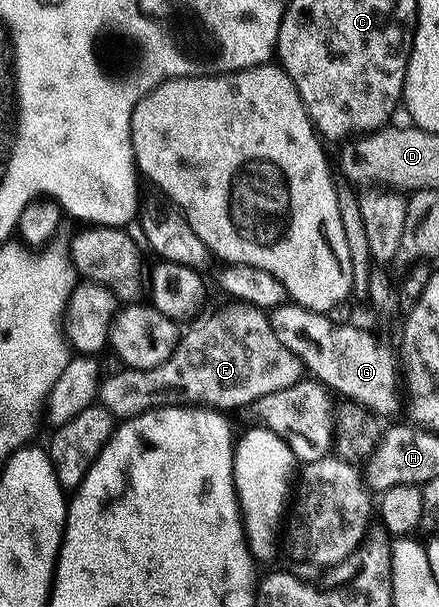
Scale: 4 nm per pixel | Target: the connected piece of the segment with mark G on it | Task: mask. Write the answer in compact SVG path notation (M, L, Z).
M285 303L280 305L278 308L273 309L269 312L268 315L269 321L271 323L271 329L274 331L275 335L278 336L278 339L281 340L282 345L284 347L289 348L291 353L299 358L301 362L301 366L307 371L307 369L311 372L309 373L315 380L319 381L320 384L324 385L325 388L328 388L331 392L335 394L342 394L342 397L345 400L350 400L355 402L358 405L363 406L369 412L376 414L377 416L383 417L382 415L392 415L394 414L400 407L400 385L402 389L402 379L398 377L398 367L400 368L399 358L396 357L393 351L382 341L380 341L376 337L376 333L373 330L356 328L353 325L340 325L334 324L330 322L327 314L322 314L318 312L312 312L309 309L303 308L300 305L295 303Z

